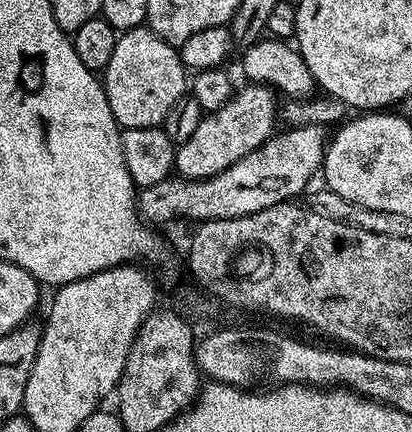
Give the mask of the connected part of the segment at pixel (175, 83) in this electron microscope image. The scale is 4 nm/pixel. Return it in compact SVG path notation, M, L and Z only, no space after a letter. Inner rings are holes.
M140 25L135 30L118 34L116 48L112 48L112 60L108 60L104 71L104 89L119 127L161 126L172 104L187 93L188 70L175 47L156 37L145 25Z

